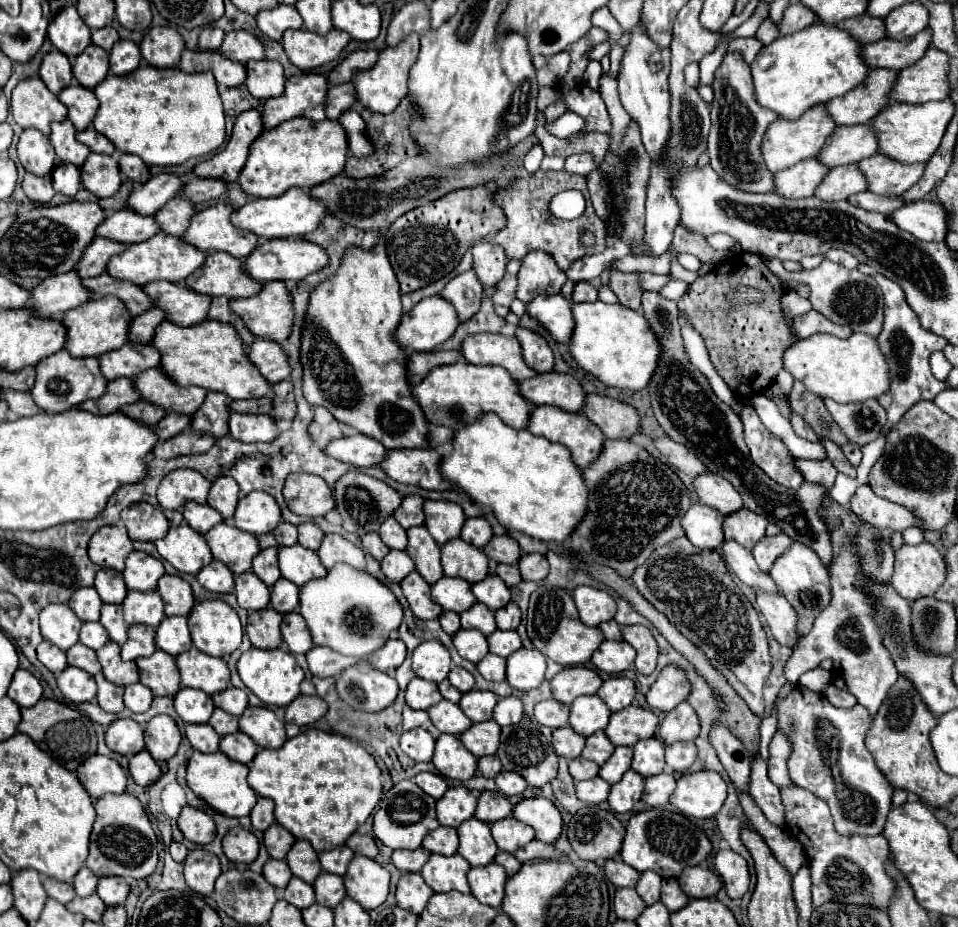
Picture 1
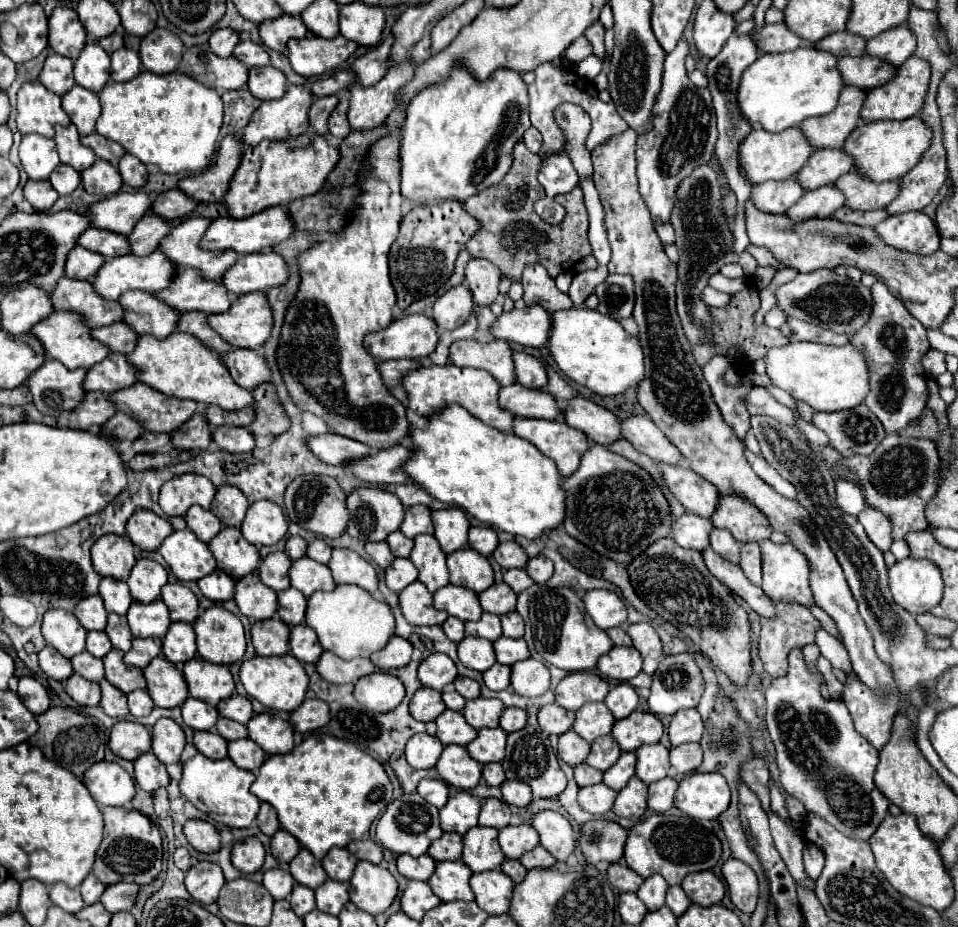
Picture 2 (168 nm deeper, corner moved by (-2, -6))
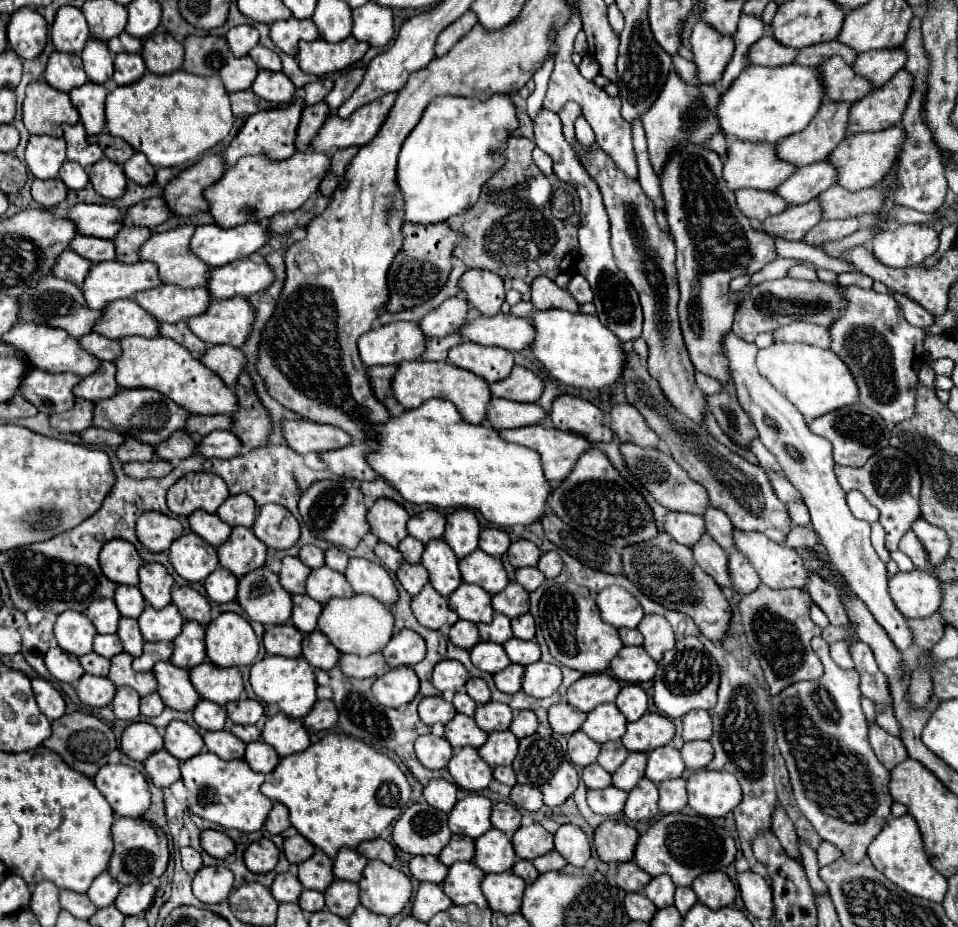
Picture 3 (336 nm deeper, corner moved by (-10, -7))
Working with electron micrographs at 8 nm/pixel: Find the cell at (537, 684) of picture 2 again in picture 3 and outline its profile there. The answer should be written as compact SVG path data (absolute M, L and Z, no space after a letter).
M536 661L536 663L526 667L522 689L530 697L542 699L542 697L554 695L558 691L560 683L562 683L562 671L560 671L558 665Z

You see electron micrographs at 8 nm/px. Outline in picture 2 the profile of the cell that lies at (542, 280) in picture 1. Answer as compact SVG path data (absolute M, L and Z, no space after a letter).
M532 264L532 266L524 268L522 286L524 286L526 306L540 304L548 312L574 306L570 296L556 288L554 280L548 276L548 272L546 272L546 268L542 268L542 264Z

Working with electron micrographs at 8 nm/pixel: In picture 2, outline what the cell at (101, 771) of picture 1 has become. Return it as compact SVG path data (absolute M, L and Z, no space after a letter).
M106 760L88 768L82 776L82 782L100 808L128 806L136 794L136 784L132 776L120 764Z

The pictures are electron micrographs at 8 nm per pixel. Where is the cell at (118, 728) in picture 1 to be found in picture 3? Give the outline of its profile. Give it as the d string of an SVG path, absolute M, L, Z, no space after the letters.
M136 721L124 729L120 749L134 761L146 761L152 753L162 749L162 737L154 725Z

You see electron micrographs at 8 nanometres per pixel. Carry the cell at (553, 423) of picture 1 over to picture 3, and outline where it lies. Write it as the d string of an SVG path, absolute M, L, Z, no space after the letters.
M540 423L538 425L528 425L528 427L516 427L516 429L502 429L500 435L502 435L504 441L518 443L518 445L524 445L524 447L530 447L530 449L538 451L540 457L542 457L544 475L550 481L550 485L554 485L554 487L558 483L562 483L566 479L566 475L570 475L578 457L590 447L590 443L582 435L560 431L560 429L554 429L554 427L544 427Z

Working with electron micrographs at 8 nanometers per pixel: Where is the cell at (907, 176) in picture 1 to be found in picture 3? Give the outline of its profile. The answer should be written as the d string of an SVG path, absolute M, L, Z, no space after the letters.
M834 185L826 189L818 201L822 205L824 219L848 219L860 215L878 215L886 203L886 193L876 187L852 193L840 185Z

